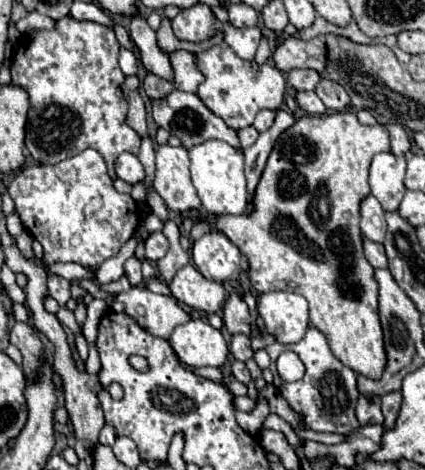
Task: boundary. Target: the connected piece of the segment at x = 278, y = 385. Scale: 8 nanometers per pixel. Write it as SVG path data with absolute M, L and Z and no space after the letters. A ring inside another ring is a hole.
M309 327L305 337L299 341L299 343L293 343L293 345L283 345L283 343L273 343L267 347L267 353L271 357L271 373L275 377L273 385L275 389L287 399L289 407L301 415L303 419L303 425L307 429L313 429L313 431L321 431L321 433L339 433L339 435L347 435L349 431L355 431L359 427L359 421L355 417L355 403L357 403L357 397L359 397L359 391L357 391L357 375L355 371L351 371L347 365L343 365L331 351L325 335L315 329L315 327ZM281 351L295 351L301 361L305 363L305 377L301 381L295 381L295 383L285 383L279 373L277 373L277 367L275 367L275 361L277 357L281 355Z

